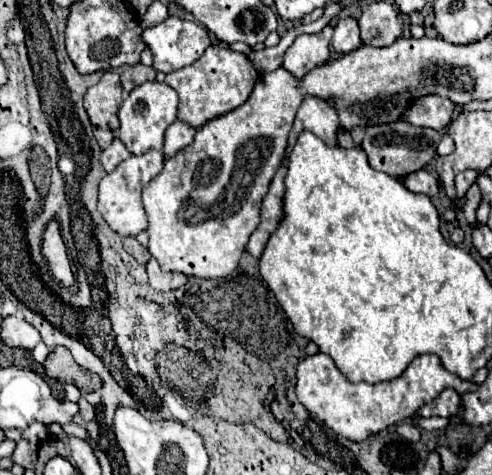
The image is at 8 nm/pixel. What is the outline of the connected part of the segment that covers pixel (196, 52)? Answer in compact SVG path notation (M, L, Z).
M168 16L164 22L146 28L142 32L142 40L144 40L144 44L150 48L150 52L154 56L152 66L156 70L164 72L164 74L170 74L170 72L174 72L178 68L194 64L204 54L204 50L210 46L208 30L204 26L200 26L200 24L196 24L194 20L186 20L186 18L180 18L180 16Z

